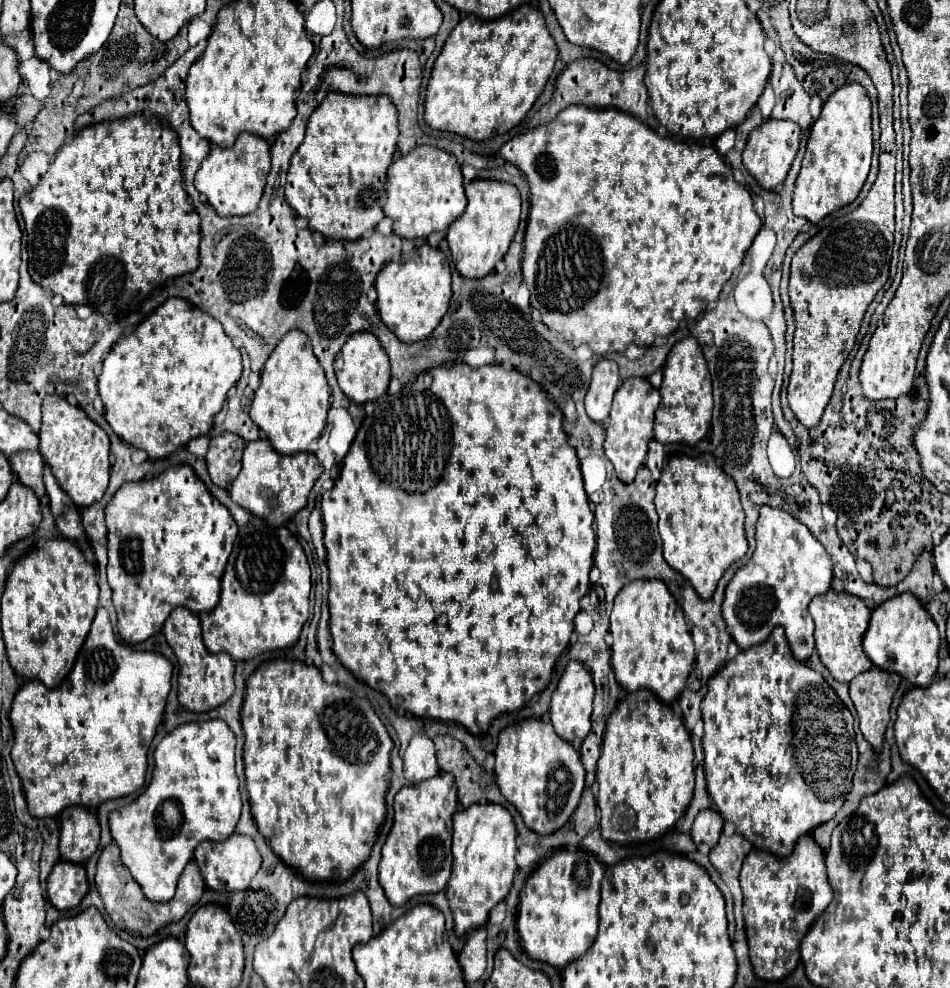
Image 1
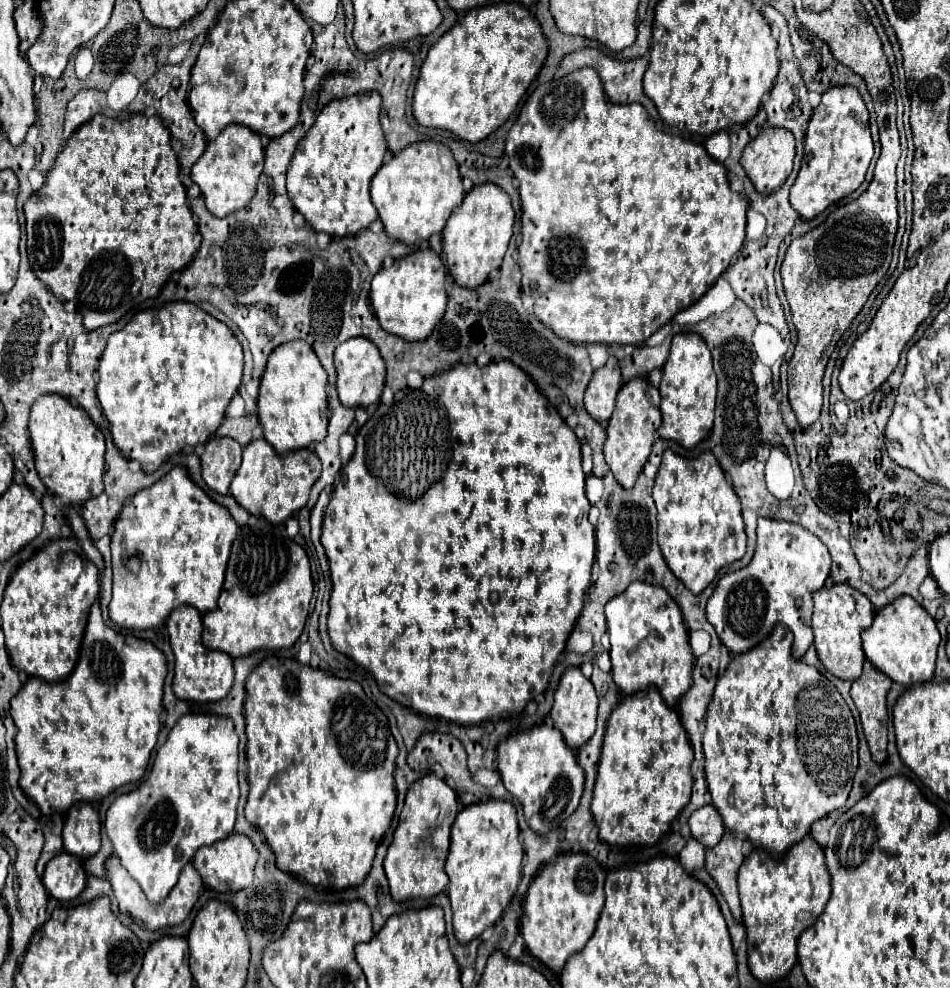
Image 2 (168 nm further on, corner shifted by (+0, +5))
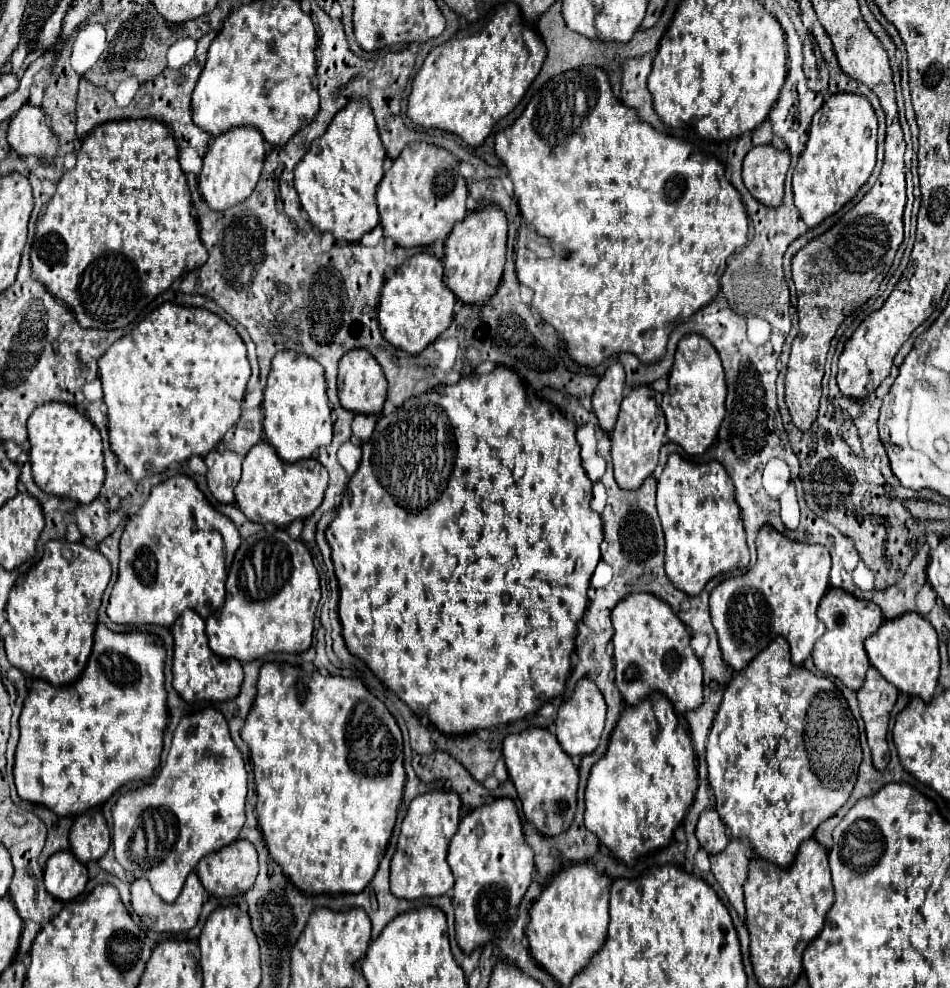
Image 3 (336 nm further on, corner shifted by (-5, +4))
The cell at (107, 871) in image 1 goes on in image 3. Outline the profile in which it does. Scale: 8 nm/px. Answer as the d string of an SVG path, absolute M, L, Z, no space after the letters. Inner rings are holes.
M192 871L178 895L178 899L174 903L166 903L162 901L158 895L154 895L154 891L150 889L150 883L146 879L136 879L130 885L130 901L132 901L132 909L134 913L142 919L142 923L156 931L156 933L178 933L178 931L188 931L196 925L202 905L204 905L204 887L198 879L198 873Z

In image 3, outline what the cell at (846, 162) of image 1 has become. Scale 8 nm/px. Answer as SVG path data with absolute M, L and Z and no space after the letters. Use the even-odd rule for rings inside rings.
M836 93L814 113L810 139L794 171L794 203L808 227L848 203L870 177L876 163L876 113L870 101L856 93Z

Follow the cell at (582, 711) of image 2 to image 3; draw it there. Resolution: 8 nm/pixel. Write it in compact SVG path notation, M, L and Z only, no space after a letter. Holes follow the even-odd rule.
M584 677L584 679L580 679L576 683L572 697L566 703L562 703L562 707L558 709L556 739L558 739L558 743L562 745L562 749L570 757L592 753L598 747L598 743L600 743L604 721L606 721L606 703L604 703L604 697L602 697L600 689L596 687L596 683Z

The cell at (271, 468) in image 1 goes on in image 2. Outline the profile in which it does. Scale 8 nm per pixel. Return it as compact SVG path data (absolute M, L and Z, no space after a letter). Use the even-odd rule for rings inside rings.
M253 440L243 450L243 462L231 482L229 494L253 516L281 524L295 516L309 500L311 486L321 474L321 462L311 450L277 454L267 440Z

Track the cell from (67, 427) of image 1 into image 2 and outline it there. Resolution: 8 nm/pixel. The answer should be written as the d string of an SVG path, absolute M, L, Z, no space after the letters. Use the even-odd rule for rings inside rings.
M57 394L39 396L29 414L29 438L35 454L37 474L63 506L81 506L85 500L103 492L105 438L81 408L71 406L67 398Z

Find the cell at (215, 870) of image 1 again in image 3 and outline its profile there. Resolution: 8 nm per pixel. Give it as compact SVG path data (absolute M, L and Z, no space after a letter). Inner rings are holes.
M234 841L214 853L208 853L206 857L200 859L198 867L198 877L204 885L204 889L214 895L214 897L234 897L234 895L240 895L240 893L246 893L256 877L258 877L258 853L256 853L256 847L250 843L250 841Z

